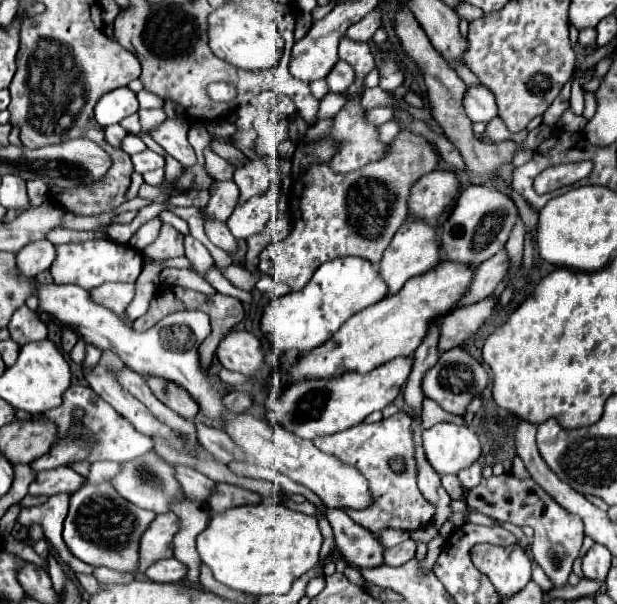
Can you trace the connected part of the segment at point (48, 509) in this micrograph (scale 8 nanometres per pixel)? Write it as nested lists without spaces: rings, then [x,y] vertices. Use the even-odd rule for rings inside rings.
[[[55,494],[51,496],[45,504],[41,506],[33,506],[33,508],[23,508],[19,512],[19,522],[23,526],[33,526],[39,524],[43,528],[45,540],[53,546],[53,550],[57,552],[59,562],[67,564],[71,570],[75,572],[83,572],[83,574],[91,574],[93,568],[81,560],[77,560],[69,548],[63,542],[63,520],[67,516],[67,508],[69,508],[69,496],[67,494]]]

